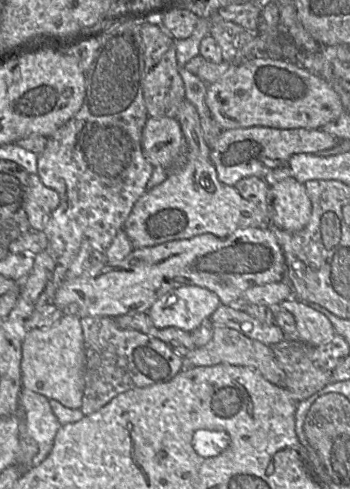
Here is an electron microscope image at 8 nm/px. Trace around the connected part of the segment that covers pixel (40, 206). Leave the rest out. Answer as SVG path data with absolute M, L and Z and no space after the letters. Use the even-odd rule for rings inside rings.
M29 174L29 191L26 196L25 212L31 230L43 232L59 202L60 198L55 190L45 186L38 175Z

